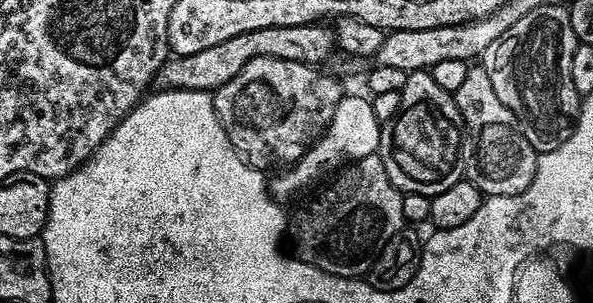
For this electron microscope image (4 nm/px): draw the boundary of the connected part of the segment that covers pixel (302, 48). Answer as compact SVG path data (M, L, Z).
M308 22L300 26L291 24L290 26L276 26L275 28L255 28L255 32L243 32L240 36L231 36L231 40L223 40L223 44L214 44L211 48L203 48L203 52L195 52L191 56L173 56L168 62L164 62L161 71L157 73L155 79L158 87L166 90L207 90L215 91L231 76L237 76L243 70L243 64L255 60L259 56L271 56L279 60L295 60L299 64L320 67L321 62L325 62L332 56L333 50L338 49L337 36L334 27L329 24L318 24Z

